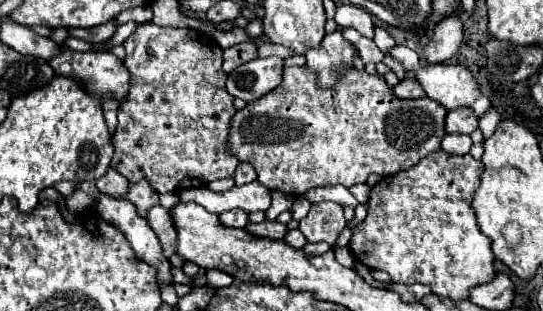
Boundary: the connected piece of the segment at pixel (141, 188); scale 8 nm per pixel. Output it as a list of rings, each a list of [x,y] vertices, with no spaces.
[[[130,183],[130,191],[128,191],[126,199],[130,199],[136,205],[138,213],[142,217],[146,217],[148,209],[158,203],[158,193],[154,189],[150,189],[148,183]]]

